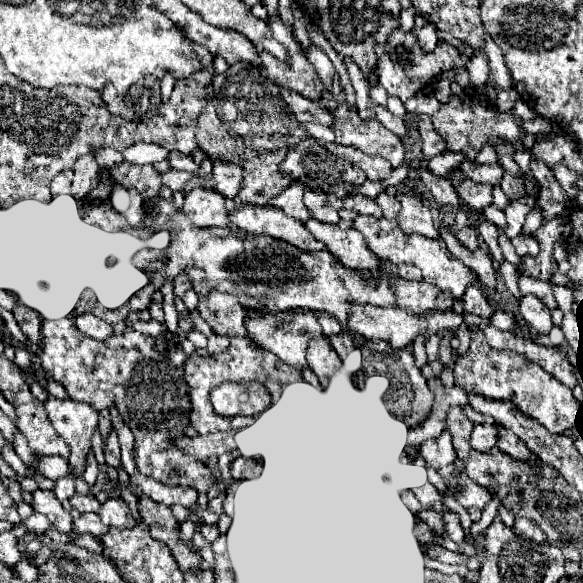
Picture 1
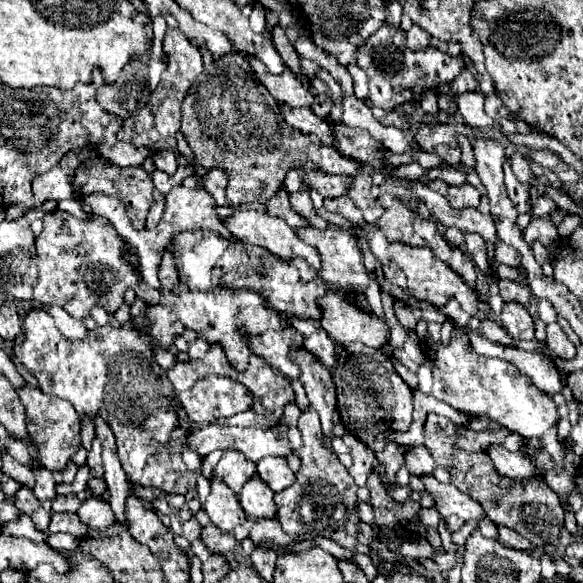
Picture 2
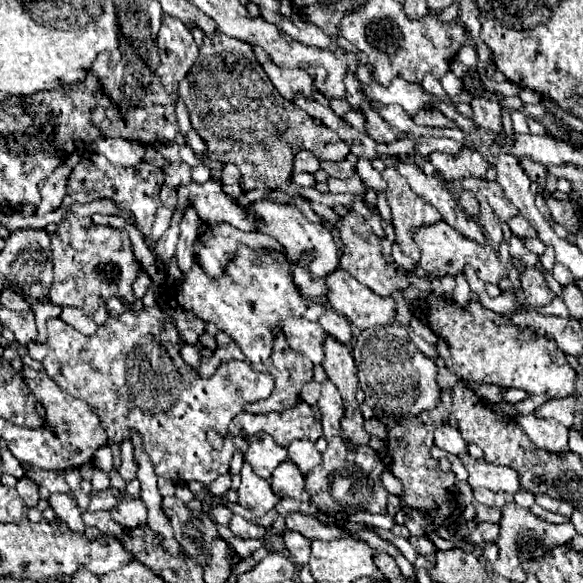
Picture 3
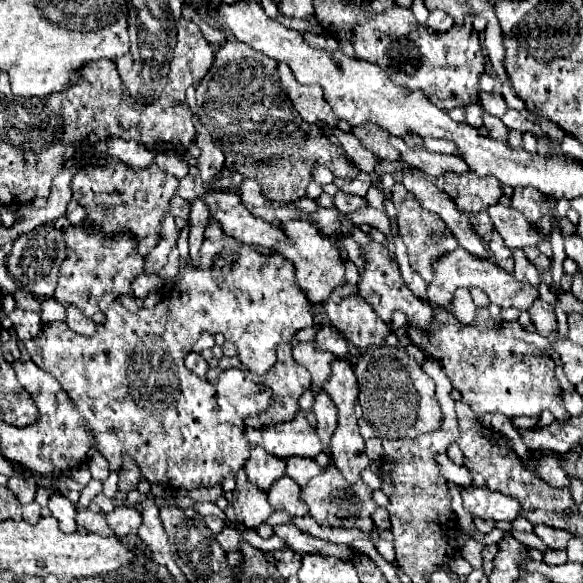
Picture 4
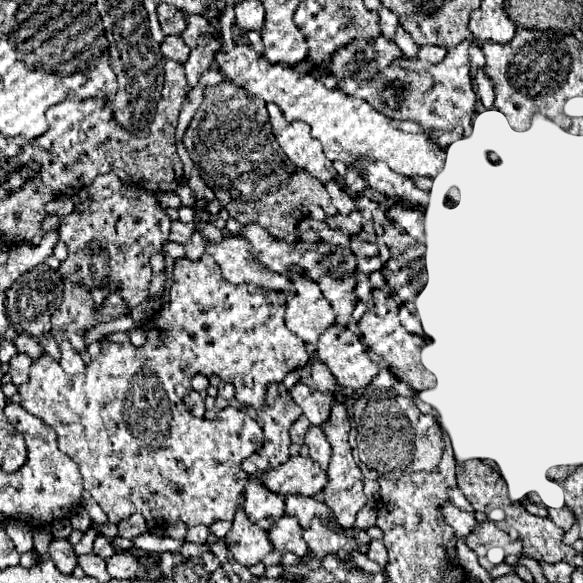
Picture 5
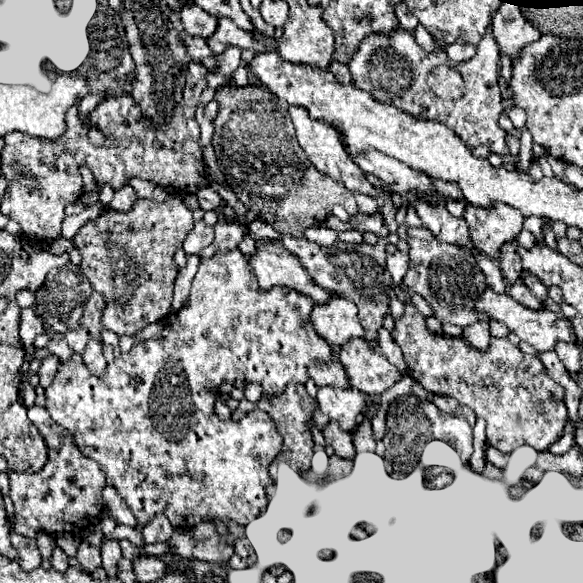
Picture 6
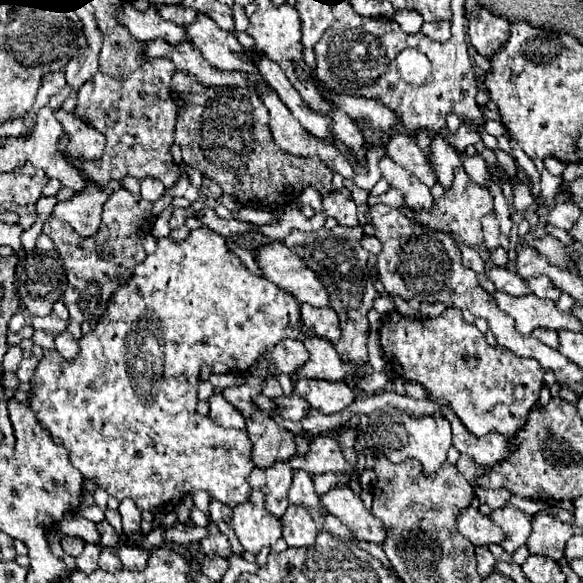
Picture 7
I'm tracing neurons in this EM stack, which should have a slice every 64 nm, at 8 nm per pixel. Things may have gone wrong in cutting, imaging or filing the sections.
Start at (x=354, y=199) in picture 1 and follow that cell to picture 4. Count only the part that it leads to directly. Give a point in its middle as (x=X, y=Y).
(x=346, y=203)

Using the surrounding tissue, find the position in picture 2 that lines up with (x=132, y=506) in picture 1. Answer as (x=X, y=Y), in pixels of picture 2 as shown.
(x=109, y=505)

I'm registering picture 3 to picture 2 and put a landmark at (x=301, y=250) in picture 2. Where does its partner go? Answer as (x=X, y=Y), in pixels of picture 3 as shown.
(x=311, y=232)

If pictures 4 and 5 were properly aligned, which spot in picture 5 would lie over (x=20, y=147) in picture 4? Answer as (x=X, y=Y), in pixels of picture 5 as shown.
(x=10, y=192)

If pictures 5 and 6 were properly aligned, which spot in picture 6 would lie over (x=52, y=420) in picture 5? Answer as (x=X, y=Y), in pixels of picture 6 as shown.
(x=76, y=423)

